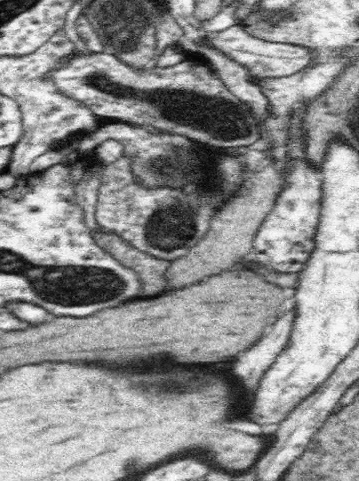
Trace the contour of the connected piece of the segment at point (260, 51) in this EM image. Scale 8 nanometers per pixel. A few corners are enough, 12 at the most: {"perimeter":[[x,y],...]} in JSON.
{"perimeter":[[241,24],[209,36],[251,72],[281,78],[305,70],[305,46],[265,42]]}

